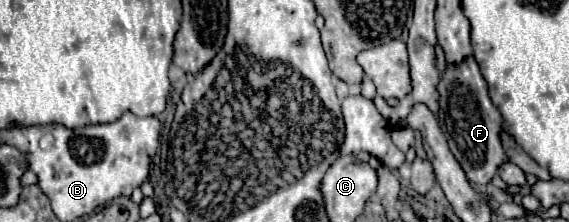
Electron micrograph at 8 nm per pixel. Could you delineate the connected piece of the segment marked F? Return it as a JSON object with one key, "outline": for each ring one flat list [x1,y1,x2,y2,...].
{"outline":[[468,58,458,66,448,66,446,74,438,84,438,92,440,92,438,116,440,122,444,120,446,138,454,158,460,162,462,170,466,172,466,178,472,184,488,184,496,176,498,168,510,158,506,156,500,140,502,114,498,112,498,108,494,108,488,96,488,84,480,74,476,60]]}

